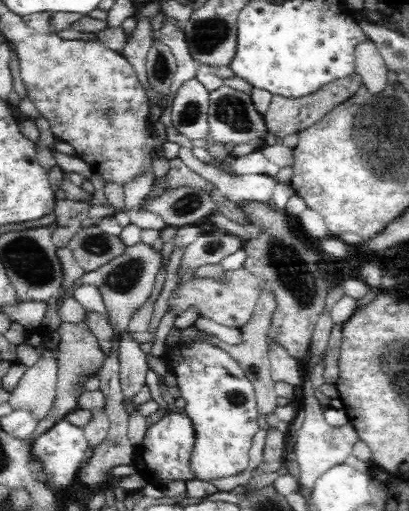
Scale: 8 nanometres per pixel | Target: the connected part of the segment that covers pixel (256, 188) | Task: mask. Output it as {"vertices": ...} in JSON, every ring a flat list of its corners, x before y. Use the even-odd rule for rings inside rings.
{"vertices":[[182,139,179,157,190,170,210,179,225,200,237,204,243,201,273,204,272,196,280,185,275,177,267,174,234,174,228,169,204,164,192,152,192,146]]}

